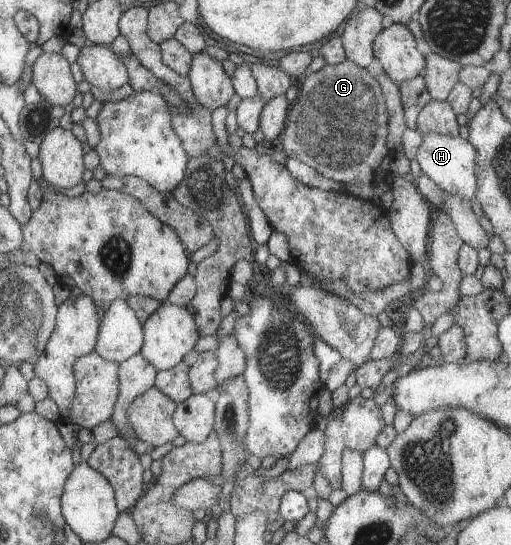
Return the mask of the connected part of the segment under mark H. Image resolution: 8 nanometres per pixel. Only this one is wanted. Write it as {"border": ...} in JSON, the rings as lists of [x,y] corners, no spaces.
{"border":[[[427,133],[422,135],[422,144],[416,154],[421,170],[445,193],[471,201],[476,197],[478,189],[478,174],[476,173],[477,153],[475,147],[457,135],[440,135]]]}

